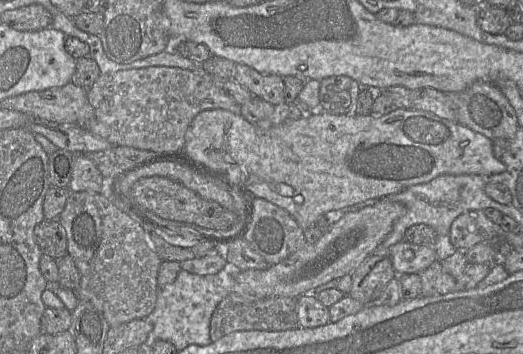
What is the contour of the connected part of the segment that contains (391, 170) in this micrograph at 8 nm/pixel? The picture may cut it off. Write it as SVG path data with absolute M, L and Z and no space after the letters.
M396 108L382 116L333 115L316 110L299 119L283 120L267 130L260 130L241 115L227 110L206 110L197 114L189 125L183 149L198 162L228 170L231 182L242 183L252 197L266 199L284 209L303 230L322 216L335 216L356 204L379 200L440 175L489 177L506 170L505 164L494 157L492 140L458 122L417 109Z

